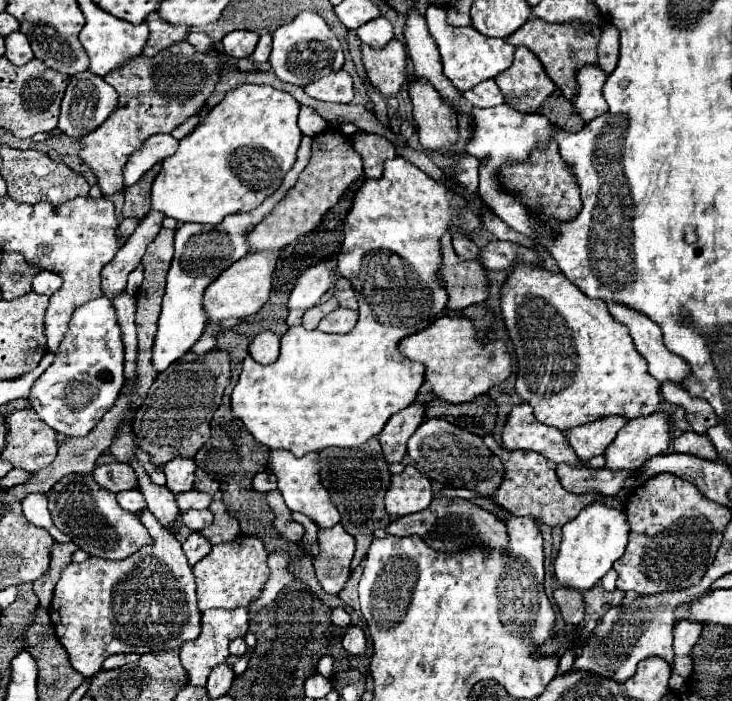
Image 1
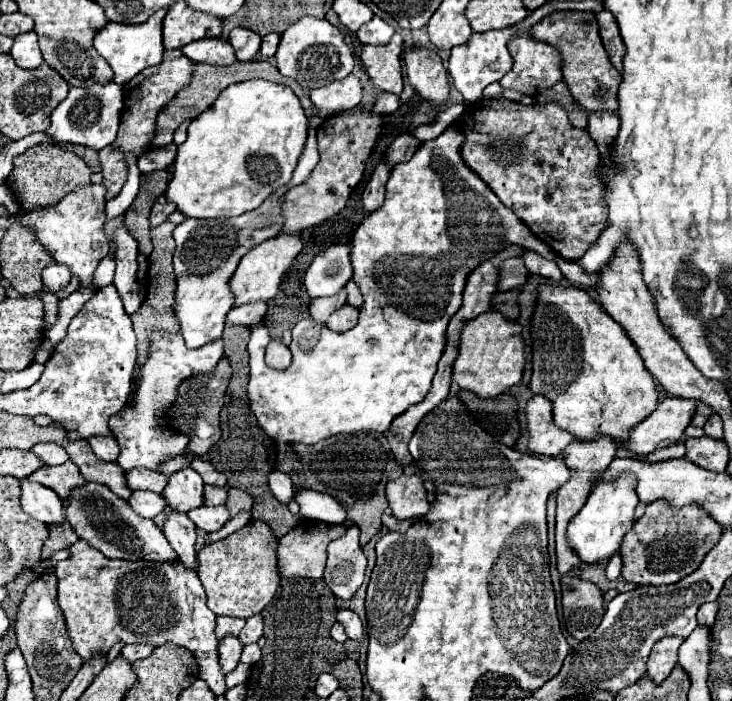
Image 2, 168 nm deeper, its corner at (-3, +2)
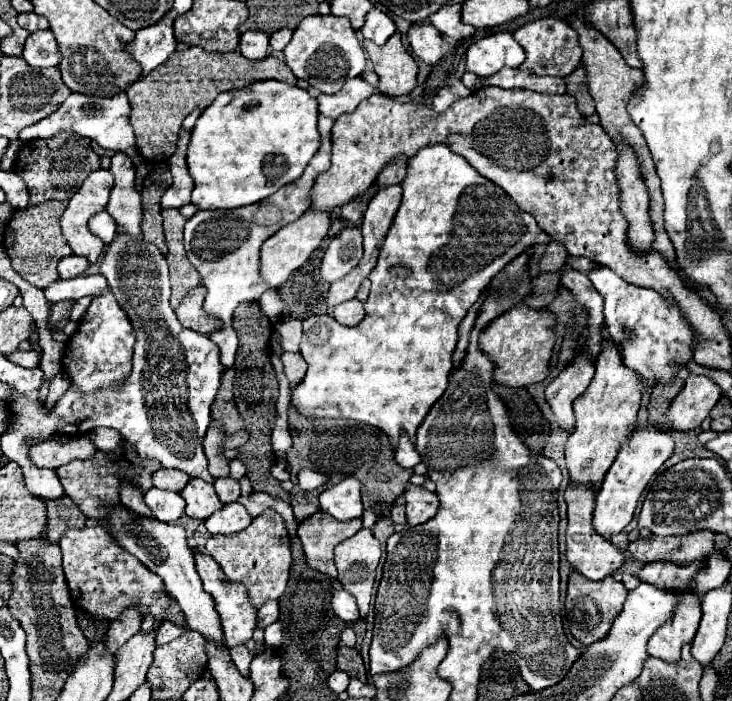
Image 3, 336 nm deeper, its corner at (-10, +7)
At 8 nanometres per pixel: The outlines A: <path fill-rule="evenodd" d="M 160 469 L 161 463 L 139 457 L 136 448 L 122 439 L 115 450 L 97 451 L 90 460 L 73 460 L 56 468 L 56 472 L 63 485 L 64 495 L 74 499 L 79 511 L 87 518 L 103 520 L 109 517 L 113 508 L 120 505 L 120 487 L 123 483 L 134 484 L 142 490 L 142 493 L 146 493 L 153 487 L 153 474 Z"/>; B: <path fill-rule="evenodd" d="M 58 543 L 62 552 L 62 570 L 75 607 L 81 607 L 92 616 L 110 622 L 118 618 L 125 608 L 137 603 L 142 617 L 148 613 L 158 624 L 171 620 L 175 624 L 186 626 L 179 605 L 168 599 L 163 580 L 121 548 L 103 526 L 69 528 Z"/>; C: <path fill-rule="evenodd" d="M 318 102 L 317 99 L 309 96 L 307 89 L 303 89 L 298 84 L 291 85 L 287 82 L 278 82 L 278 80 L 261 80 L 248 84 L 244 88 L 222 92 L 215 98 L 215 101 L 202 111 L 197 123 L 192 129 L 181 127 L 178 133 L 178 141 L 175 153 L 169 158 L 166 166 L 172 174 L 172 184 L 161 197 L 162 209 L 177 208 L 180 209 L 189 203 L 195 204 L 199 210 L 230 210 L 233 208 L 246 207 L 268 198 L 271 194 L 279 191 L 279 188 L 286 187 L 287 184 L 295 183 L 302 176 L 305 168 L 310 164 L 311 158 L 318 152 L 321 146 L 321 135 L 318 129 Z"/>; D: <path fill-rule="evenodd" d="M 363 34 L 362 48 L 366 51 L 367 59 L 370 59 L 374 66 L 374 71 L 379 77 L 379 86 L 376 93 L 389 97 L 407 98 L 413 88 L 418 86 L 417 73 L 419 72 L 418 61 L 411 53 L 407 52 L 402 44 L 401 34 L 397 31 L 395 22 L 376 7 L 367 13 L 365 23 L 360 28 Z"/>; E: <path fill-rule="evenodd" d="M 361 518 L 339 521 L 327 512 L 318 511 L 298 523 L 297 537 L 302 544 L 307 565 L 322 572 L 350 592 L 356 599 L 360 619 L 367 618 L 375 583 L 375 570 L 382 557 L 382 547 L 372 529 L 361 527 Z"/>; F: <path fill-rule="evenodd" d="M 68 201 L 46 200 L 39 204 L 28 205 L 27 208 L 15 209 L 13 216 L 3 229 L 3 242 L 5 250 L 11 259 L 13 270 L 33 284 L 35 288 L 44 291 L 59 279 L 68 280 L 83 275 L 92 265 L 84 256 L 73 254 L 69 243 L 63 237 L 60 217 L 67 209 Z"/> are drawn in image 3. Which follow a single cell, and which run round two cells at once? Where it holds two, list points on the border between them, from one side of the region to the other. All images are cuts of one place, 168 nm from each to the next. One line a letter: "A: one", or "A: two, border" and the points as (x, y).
A: one
B: one
C: two, border (191, 129), (185, 150), (186, 165), (193, 181), (191, 202)
D: two, border (396, 31), (381, 45), (372, 40), (365, 39)
E: two, border (361, 529), (343, 539), (333, 550), (337, 582)
F: two, border (71, 254), (65, 255), (57, 263), (57, 273), (60, 278)

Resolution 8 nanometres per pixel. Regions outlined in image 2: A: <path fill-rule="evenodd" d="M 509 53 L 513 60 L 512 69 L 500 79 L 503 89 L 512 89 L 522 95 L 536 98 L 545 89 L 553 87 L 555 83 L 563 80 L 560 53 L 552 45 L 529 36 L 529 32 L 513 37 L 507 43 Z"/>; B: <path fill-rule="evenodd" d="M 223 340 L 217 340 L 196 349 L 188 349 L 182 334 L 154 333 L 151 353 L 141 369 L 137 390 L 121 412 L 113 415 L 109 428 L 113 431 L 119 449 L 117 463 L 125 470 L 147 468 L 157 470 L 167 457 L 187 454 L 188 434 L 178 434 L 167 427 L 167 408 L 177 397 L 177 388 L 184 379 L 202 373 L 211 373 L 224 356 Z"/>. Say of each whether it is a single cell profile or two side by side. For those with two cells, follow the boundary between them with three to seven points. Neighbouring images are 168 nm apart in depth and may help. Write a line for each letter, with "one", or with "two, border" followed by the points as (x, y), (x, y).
A: one
B: one

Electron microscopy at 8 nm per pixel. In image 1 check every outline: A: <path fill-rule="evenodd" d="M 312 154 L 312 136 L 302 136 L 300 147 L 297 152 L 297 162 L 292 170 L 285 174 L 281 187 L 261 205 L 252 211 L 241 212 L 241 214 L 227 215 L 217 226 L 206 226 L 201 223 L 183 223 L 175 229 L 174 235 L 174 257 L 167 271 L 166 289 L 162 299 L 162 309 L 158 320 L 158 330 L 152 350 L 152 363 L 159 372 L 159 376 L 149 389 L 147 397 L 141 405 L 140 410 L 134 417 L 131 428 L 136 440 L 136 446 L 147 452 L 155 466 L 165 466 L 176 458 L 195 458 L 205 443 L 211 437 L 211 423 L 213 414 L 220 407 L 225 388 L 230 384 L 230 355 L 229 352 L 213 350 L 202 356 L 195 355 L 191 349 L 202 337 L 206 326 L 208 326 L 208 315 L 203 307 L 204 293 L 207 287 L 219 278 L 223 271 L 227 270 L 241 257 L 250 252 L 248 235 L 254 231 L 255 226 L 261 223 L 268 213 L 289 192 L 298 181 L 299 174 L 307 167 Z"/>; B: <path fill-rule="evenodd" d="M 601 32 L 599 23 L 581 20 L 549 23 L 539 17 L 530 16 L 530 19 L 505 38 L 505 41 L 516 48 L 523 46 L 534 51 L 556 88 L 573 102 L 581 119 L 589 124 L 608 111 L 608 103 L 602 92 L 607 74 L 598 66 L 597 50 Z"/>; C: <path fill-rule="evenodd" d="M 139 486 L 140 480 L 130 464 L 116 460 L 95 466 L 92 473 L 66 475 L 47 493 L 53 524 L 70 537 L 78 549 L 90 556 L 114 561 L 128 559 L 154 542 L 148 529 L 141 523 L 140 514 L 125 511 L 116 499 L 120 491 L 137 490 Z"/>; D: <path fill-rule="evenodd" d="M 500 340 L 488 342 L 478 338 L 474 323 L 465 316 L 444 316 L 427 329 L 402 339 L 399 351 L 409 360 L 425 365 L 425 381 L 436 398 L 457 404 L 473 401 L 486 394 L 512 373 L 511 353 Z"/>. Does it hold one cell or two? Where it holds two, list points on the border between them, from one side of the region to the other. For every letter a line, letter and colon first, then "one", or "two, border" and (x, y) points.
A: two, border (190, 350), (174, 361), (159, 372)
B: two, border (597, 65), (585, 64), (576, 73), (577, 92), (572, 100)
C: two, border (92, 473), (91, 476), (97, 483), (115, 494)
D: one

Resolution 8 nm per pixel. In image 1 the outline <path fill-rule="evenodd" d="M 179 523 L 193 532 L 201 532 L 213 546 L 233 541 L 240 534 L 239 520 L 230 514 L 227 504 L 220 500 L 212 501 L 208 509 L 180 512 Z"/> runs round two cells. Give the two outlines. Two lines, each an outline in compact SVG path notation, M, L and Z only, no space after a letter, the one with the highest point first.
M212 501L208 507L213 512L214 521L210 527L201 531L204 538L209 539L212 545L226 541L233 541L233 538L240 534L240 524L237 517L230 514L227 504L223 501Z
M210 509L180 512L179 523L185 527L189 527L193 532L201 532L202 530L205 530L205 528L211 526L213 521L214 516Z

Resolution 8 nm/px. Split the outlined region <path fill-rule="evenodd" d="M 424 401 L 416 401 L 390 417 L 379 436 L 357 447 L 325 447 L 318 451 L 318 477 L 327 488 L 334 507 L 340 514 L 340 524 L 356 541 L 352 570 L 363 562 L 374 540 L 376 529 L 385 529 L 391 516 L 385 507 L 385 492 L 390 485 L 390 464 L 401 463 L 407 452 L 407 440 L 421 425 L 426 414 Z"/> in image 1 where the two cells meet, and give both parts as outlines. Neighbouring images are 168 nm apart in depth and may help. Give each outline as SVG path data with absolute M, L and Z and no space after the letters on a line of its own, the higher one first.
M416 401L390 417L379 434L384 459L388 464L401 463L407 452L407 440L421 425L426 414L424 401Z
M378 436L357 447L325 447L318 451L318 477L327 488L334 507L340 514L340 524L356 541L352 570L363 562L374 540L376 529L385 529L391 516L385 507L385 492L390 485L390 464L384 459Z

